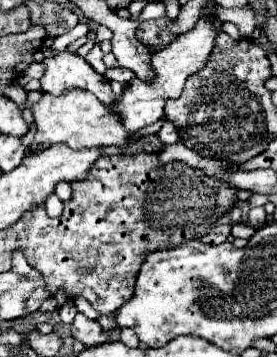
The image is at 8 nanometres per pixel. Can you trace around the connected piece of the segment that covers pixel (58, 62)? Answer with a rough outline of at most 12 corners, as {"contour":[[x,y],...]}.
{"contour":[[44,42],[42,92],[60,96],[82,88],[116,102],[108,80],[68,50],[52,56]]}

